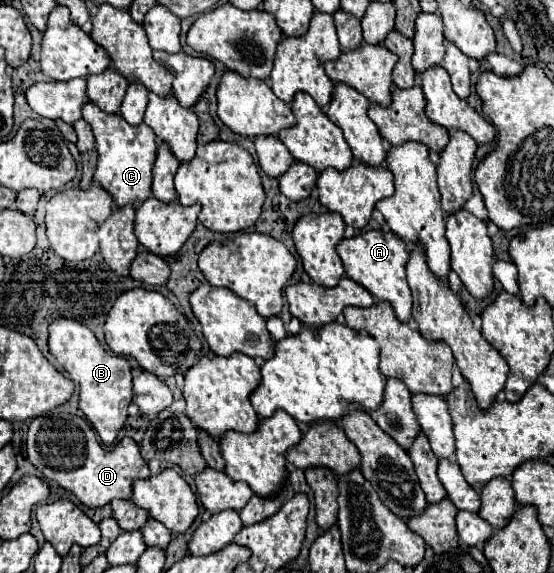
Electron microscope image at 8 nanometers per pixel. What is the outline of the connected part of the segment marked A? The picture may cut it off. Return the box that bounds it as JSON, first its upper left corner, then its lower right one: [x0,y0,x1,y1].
[336,230,412,322]

